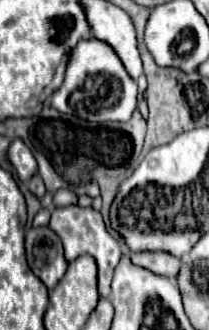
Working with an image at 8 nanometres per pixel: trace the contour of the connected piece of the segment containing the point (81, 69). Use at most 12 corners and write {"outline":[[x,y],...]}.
{"outline":[[97,38],[71,50],[51,106],[89,122],[127,122],[137,84]]}

